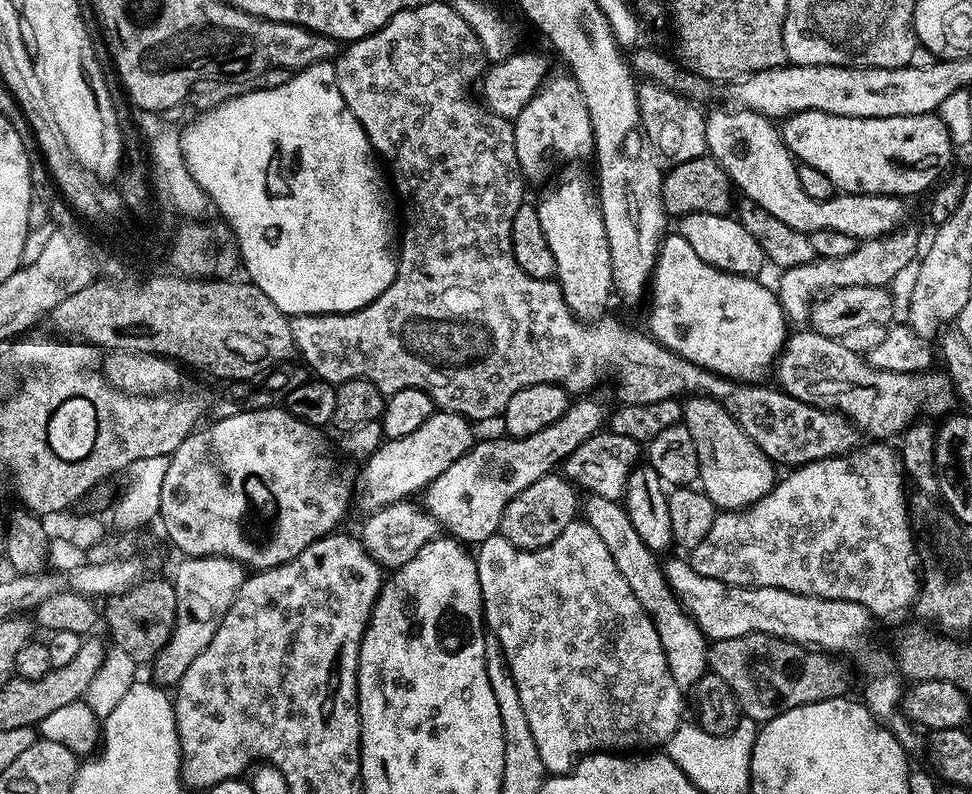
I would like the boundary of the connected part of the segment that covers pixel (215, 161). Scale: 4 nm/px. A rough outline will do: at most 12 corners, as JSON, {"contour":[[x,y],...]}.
{"contour":[[335,63],[180,133],[289,318],[396,277],[381,161]]}

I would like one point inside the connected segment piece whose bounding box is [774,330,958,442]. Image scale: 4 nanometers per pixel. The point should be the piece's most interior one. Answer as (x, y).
(817, 370)

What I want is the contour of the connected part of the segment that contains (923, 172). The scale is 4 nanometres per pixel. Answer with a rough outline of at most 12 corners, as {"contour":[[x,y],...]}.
{"contour":[[799,112],[784,144],[841,193],[927,193],[954,151],[930,112]]}

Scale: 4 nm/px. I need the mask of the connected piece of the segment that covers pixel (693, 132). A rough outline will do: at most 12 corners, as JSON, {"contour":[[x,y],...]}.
{"contour":[[661,84],[637,87],[640,125],[665,165],[707,153],[705,113]]}

